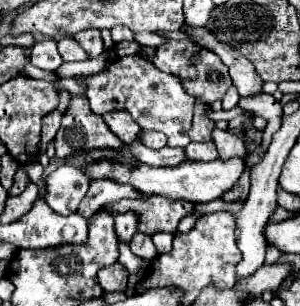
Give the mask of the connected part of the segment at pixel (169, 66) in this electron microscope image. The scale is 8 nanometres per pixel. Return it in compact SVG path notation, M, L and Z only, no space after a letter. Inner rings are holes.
M168 41L160 47L156 47L152 63L156 65L156 69L160 69L164 73L180 77L186 91L192 97L200 97L206 103L214 103L218 99L222 99L222 95L226 93L226 87L232 85L228 69L220 61L220 57L214 55L212 51L208 51L208 49L202 49L202 47L194 45L192 41Z

